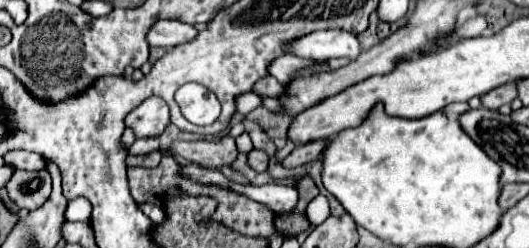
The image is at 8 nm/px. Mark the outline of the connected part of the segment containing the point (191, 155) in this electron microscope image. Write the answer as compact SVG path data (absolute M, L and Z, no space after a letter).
M229 135L217 141L175 141L171 151L207 169L219 169L223 165L231 165L237 159L235 139Z

